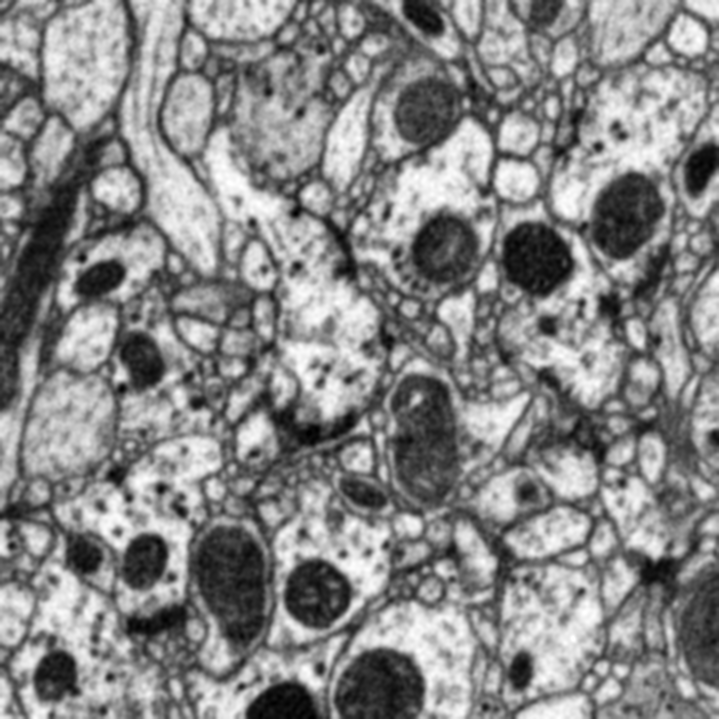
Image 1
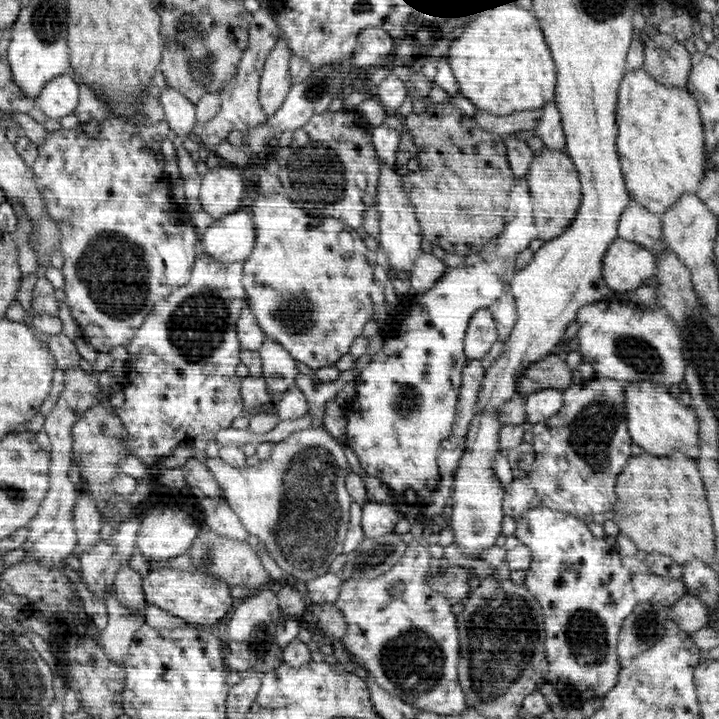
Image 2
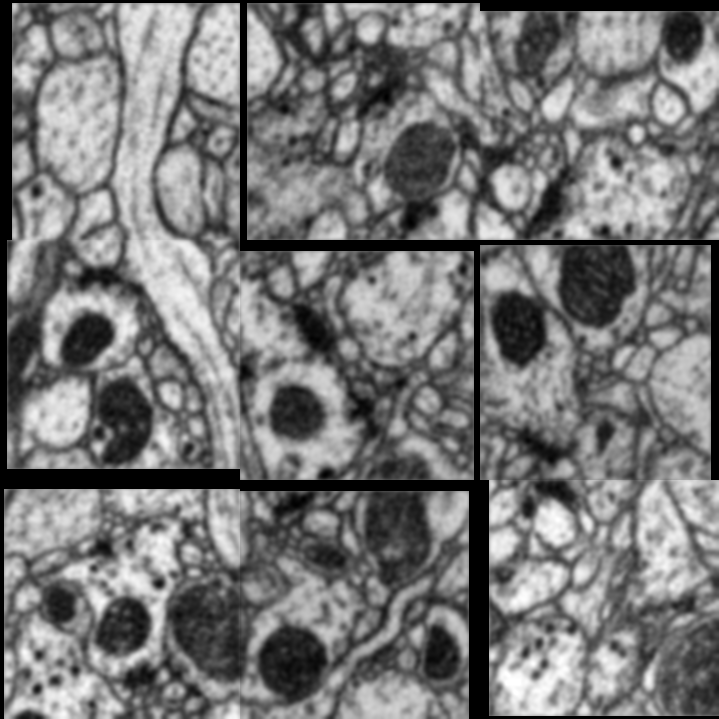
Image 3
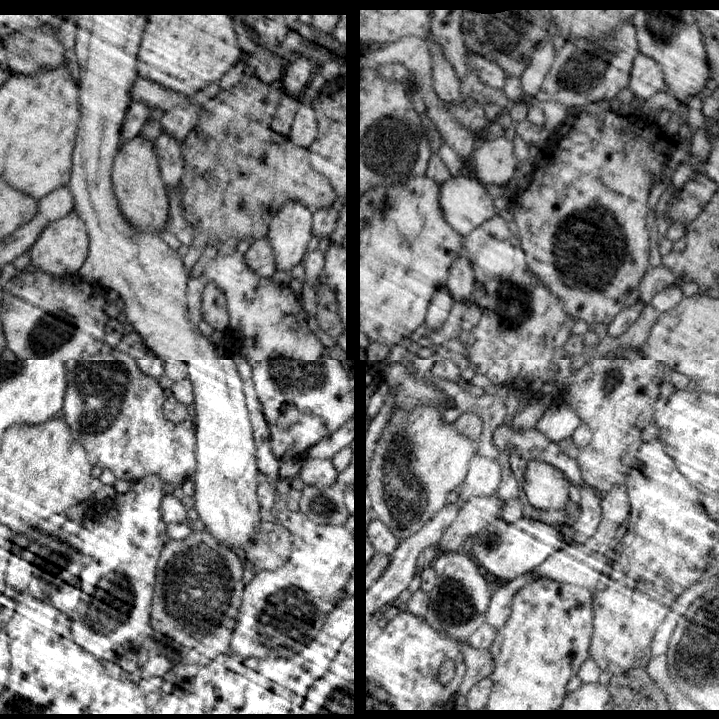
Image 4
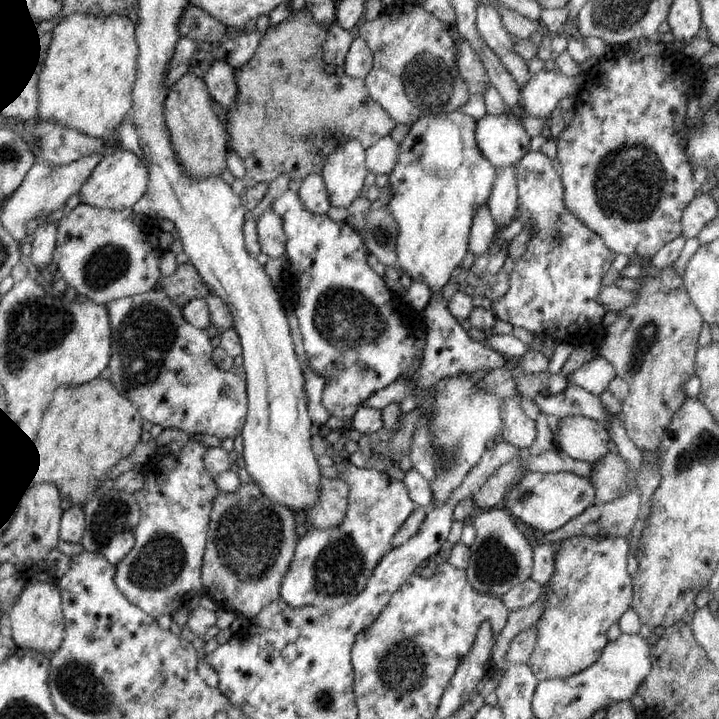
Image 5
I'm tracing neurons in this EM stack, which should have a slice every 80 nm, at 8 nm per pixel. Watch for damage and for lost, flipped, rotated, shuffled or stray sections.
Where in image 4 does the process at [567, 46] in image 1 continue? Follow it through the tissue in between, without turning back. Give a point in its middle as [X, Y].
[532, 80]

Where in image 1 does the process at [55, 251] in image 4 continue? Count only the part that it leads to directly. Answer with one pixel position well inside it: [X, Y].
[119, 189]

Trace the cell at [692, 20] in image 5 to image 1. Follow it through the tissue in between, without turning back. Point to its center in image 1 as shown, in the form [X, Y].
[688, 36]

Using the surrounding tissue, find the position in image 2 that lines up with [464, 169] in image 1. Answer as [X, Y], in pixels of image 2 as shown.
[276, 232]

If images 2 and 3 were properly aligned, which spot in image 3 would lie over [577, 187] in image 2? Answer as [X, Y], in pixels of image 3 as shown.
[160, 171]

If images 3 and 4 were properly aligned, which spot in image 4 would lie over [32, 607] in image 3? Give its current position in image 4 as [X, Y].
[23, 580]

